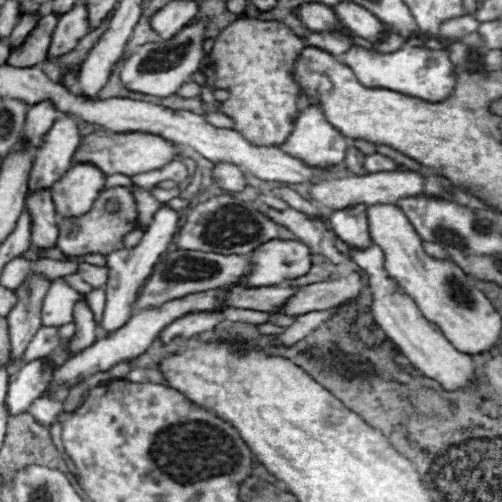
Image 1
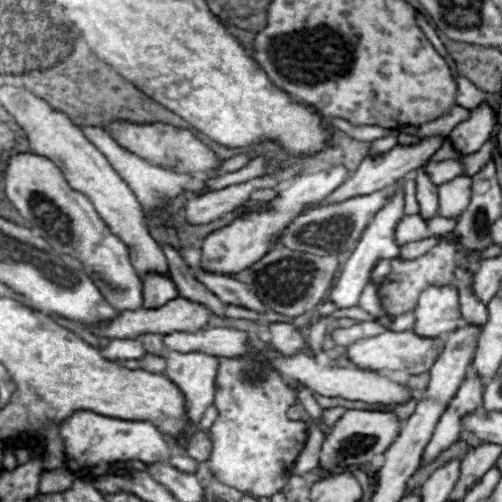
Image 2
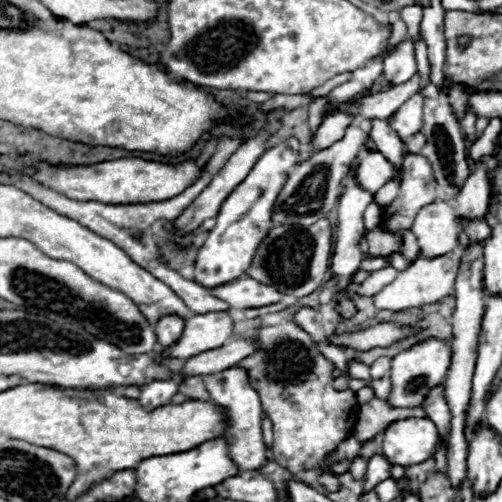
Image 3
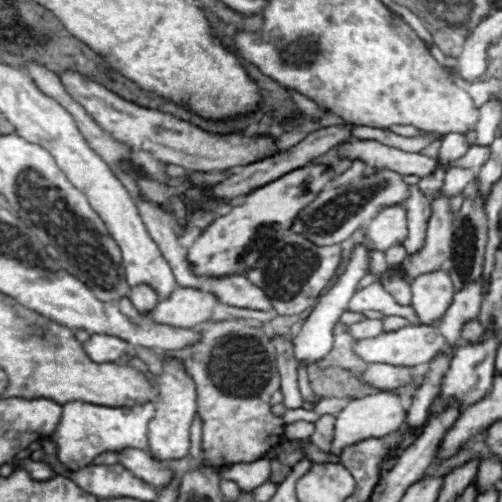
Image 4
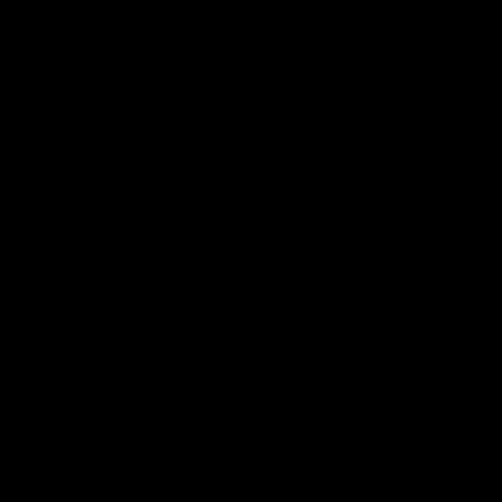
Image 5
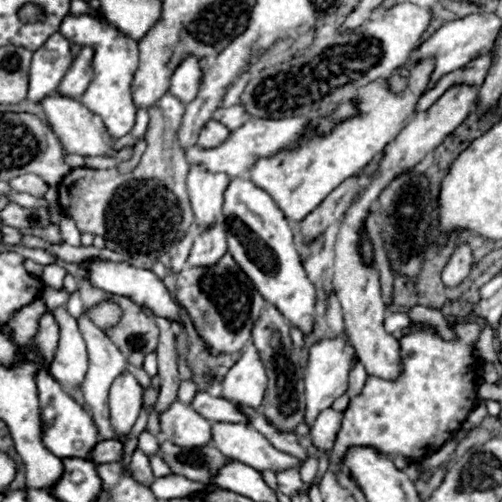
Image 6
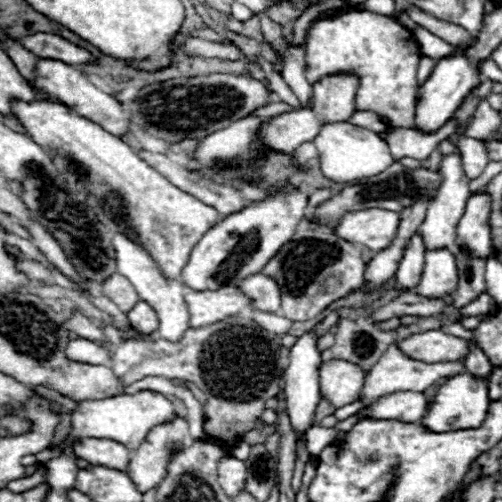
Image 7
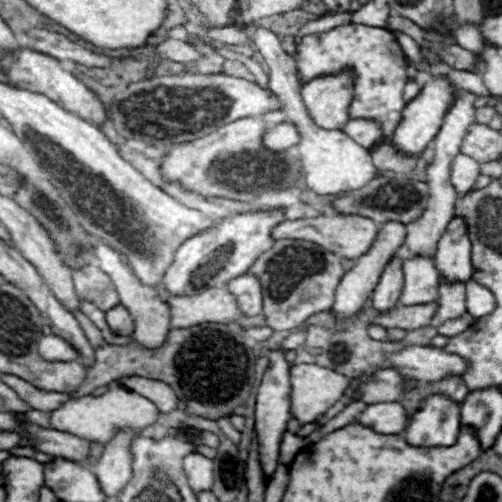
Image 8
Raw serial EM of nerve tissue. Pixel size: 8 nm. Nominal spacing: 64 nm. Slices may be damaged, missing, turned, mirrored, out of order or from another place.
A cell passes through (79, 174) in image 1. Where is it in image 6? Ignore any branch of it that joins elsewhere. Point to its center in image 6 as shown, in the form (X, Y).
(180, 426)

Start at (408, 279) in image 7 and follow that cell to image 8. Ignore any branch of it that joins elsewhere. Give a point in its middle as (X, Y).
(387, 295)

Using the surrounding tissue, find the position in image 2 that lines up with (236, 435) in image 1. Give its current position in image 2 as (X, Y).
(272, 73)

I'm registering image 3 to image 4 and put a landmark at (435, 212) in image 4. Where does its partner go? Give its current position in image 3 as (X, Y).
(405, 143)

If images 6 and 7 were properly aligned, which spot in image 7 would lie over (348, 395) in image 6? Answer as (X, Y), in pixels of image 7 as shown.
(373, 128)

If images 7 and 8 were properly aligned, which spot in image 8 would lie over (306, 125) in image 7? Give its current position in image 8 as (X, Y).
(293, 133)

